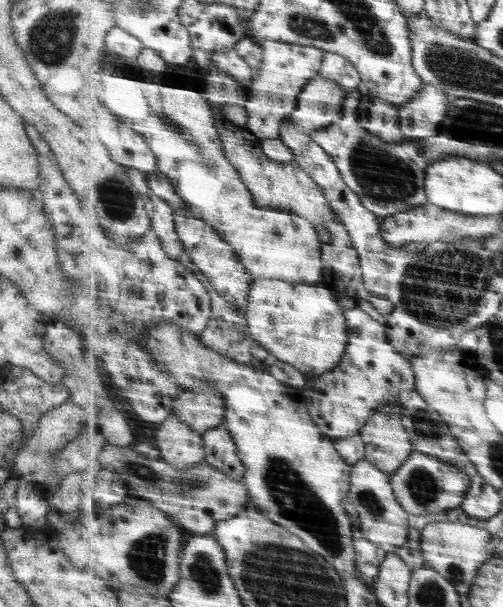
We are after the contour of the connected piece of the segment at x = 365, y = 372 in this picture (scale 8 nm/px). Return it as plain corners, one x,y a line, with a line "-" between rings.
343,307
343,310
350,324
351,342
347,353
336,369
310,377
312,387
306,393
311,397
311,416
335,439
360,434
380,406
400,404
400,395
410,389
416,390
418,386
418,375
411,357
392,345
387,327
360,307

